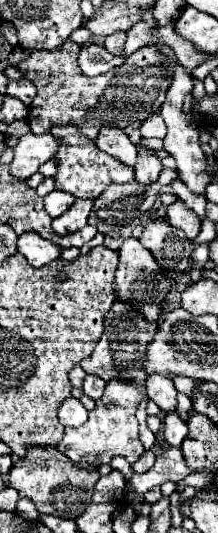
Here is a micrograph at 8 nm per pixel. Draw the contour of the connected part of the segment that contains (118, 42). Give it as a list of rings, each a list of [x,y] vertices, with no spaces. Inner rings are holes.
[[[123,31],[113,33],[113,35],[107,35],[107,37],[103,39],[103,47],[105,47],[107,51],[111,51],[113,55],[117,55],[117,53],[121,53],[121,51],[123,51],[125,39],[127,39],[127,33],[123,33]]]

